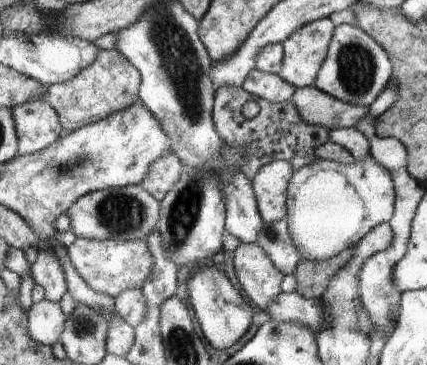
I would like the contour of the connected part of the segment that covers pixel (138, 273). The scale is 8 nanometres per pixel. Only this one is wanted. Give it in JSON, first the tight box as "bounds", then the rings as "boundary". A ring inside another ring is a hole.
{"bounds":[67,238,157,297],"boundary":[[[78,238],[67,247],[70,259],[80,277],[98,293],[118,297],[128,289],[142,289],[157,268],[153,251],[147,240],[120,241],[110,238],[106,241]]]}

